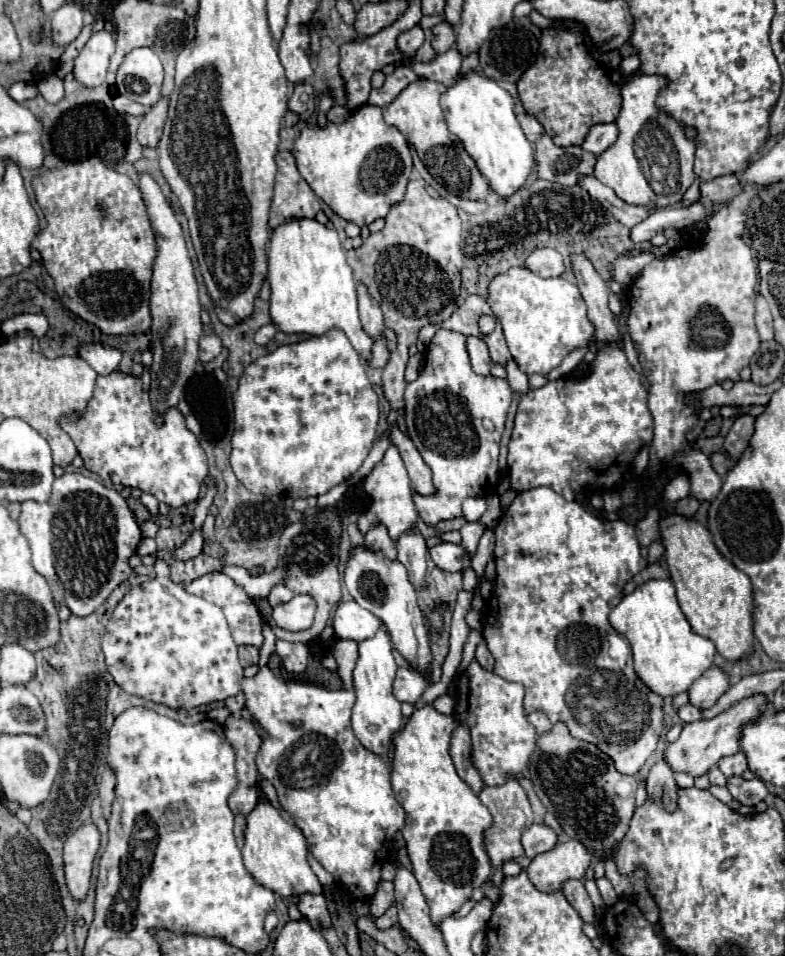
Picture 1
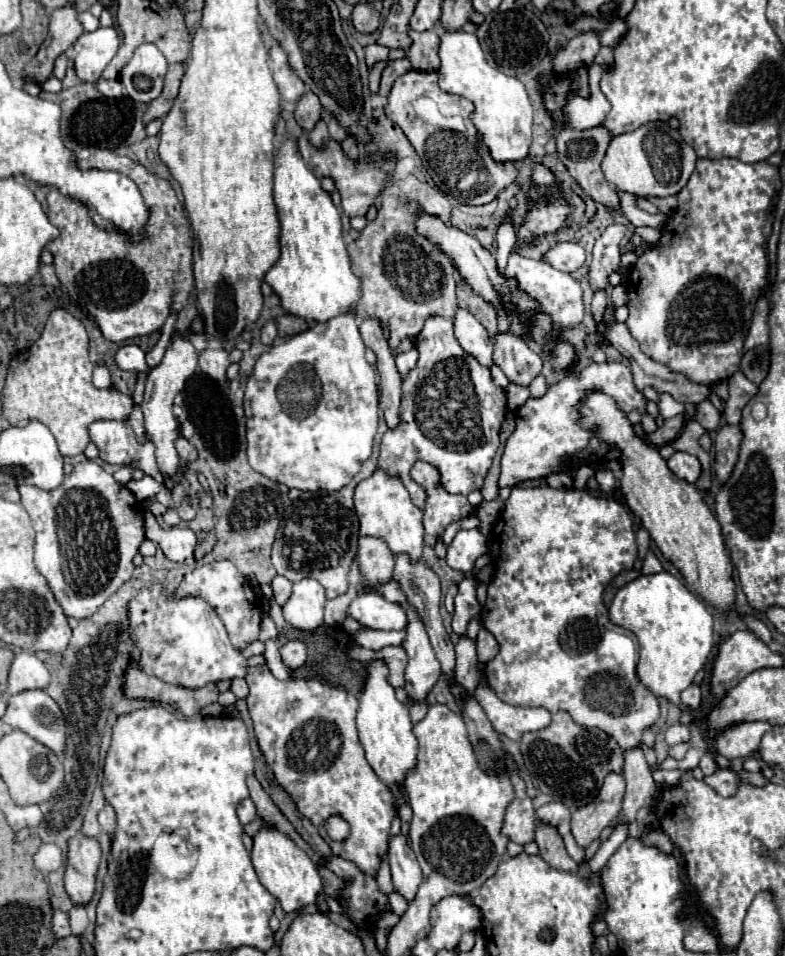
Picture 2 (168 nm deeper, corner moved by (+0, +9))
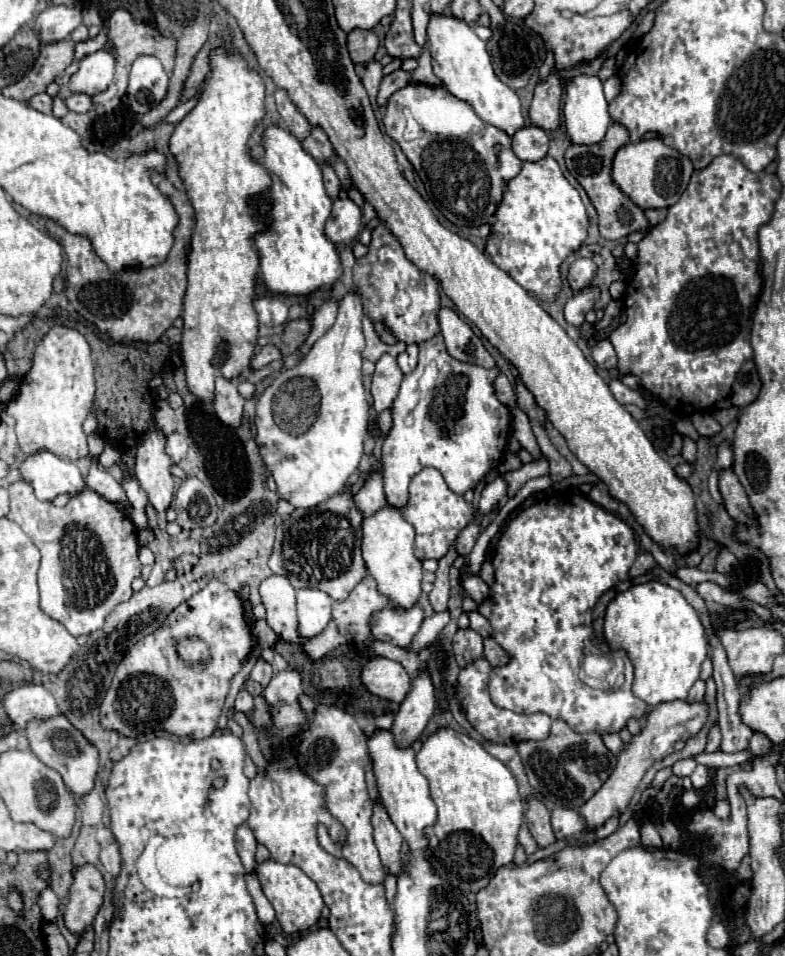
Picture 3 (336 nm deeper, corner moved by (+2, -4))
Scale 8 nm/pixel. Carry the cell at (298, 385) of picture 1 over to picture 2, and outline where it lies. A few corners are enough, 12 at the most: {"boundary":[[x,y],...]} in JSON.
{"boundary":[[354,313],[262,353],[248,463],[336,491],[372,453]]}

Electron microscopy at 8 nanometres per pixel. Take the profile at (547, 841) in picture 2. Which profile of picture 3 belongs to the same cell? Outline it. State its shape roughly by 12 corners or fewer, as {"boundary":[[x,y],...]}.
{"boundary":[[536,796],[526,800],[526,824],[540,848],[556,842],[550,810]]}

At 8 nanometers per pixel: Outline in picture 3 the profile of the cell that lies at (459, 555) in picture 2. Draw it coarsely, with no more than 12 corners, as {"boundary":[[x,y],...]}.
{"boundary":[[480,576],[462,580],[466,594],[478,604],[492,596]]}

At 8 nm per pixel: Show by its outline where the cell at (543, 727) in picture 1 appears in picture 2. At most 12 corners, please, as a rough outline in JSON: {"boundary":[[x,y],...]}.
{"boundary":[[480,679],[474,697],[500,735],[548,727],[544,707],[512,707]]}

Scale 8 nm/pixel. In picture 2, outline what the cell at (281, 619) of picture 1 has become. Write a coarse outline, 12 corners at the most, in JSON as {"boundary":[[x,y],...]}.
{"boundary":[[302,579],[282,605],[284,621],[312,631],[322,625],[324,587]]}

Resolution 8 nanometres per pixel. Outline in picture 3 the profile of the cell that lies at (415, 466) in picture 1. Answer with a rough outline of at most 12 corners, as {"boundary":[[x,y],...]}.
{"boundary":[[382,356],[372,376],[374,410],[392,406],[402,372]]}

